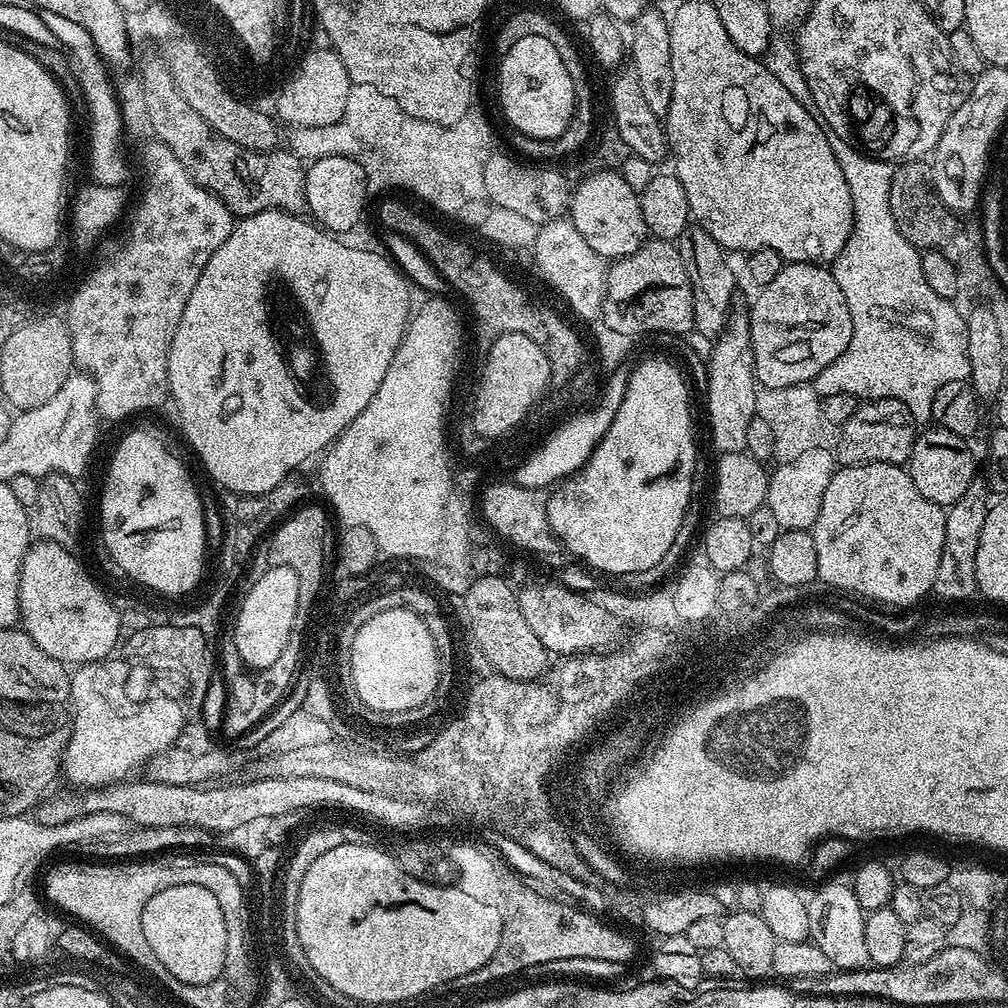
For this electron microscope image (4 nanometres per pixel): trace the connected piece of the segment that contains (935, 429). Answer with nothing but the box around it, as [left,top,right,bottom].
[906,426,978,506]

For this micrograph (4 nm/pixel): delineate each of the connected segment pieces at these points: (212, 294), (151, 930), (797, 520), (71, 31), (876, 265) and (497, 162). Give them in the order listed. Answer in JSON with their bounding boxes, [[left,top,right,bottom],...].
[[168,208,409,496],[141,886,230,984],[768,446,838,530],[39,10,128,188],[811,127,970,422],[485,156,570,226]]

